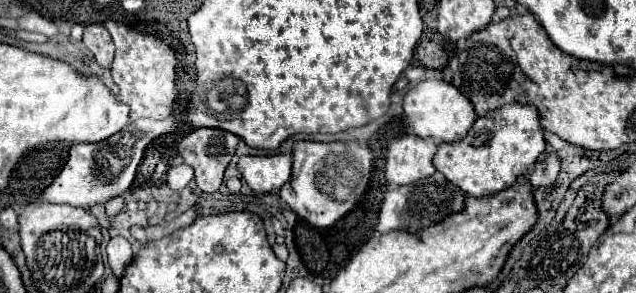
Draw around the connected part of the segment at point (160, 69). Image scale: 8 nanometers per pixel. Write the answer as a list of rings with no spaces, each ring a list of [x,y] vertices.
[[[106,19],[102,25],[108,29],[116,45],[116,55],[110,73],[120,89],[120,101],[130,107],[130,119],[132,121],[140,117],[166,119],[174,111],[174,103],[178,99],[178,91],[176,91],[178,59],[174,55],[174,49],[156,35],[136,33],[132,27],[120,21]]]

